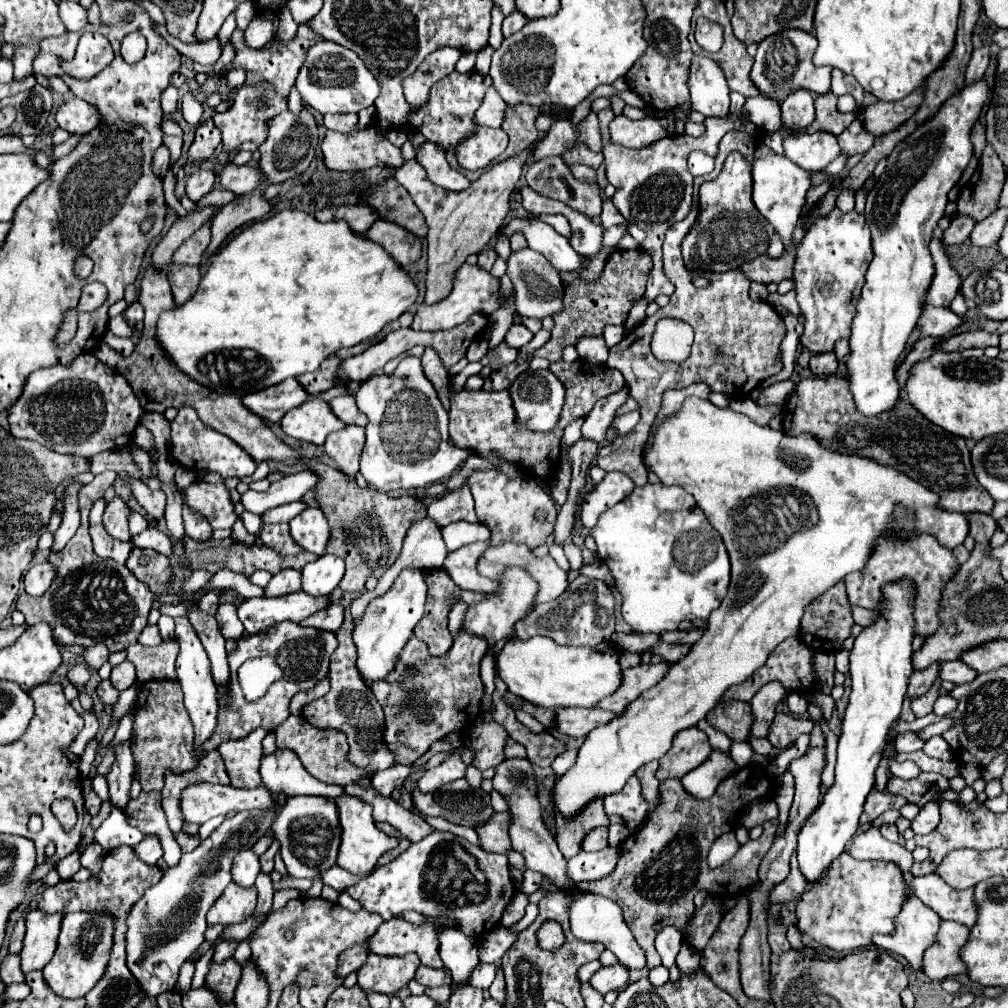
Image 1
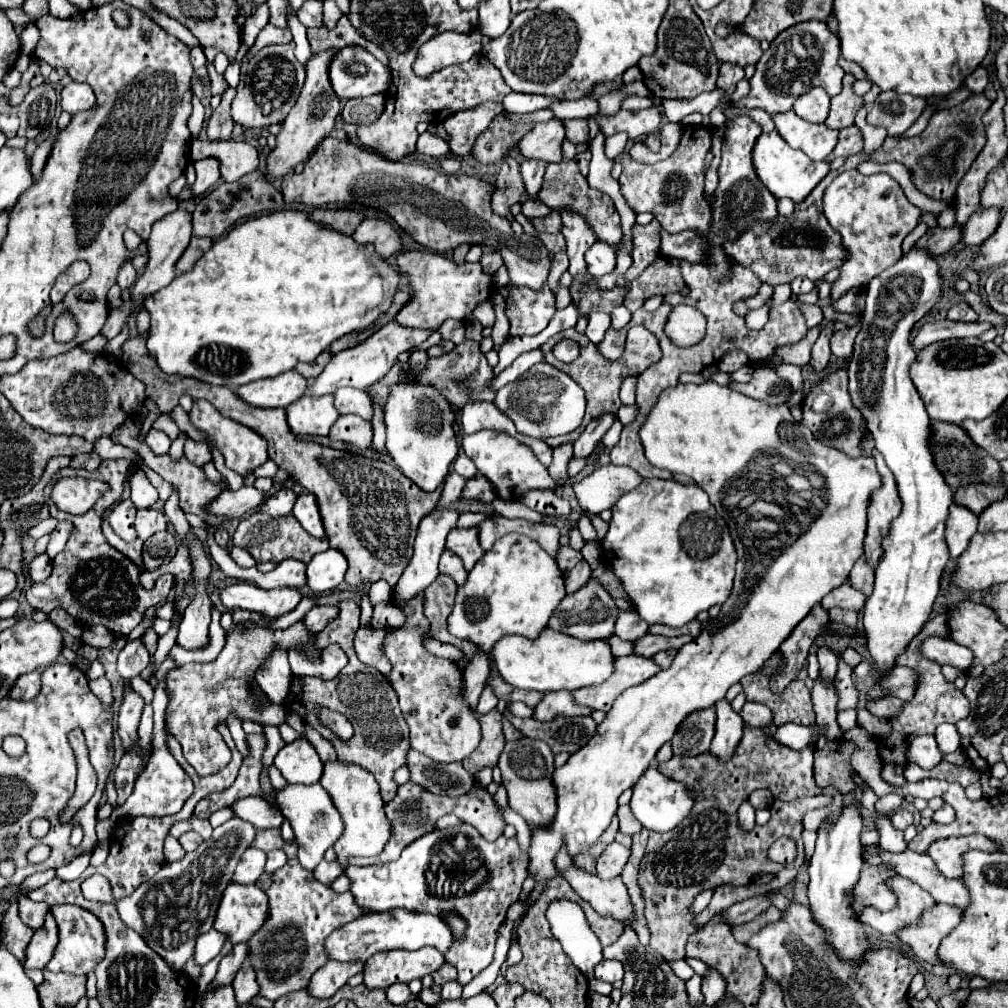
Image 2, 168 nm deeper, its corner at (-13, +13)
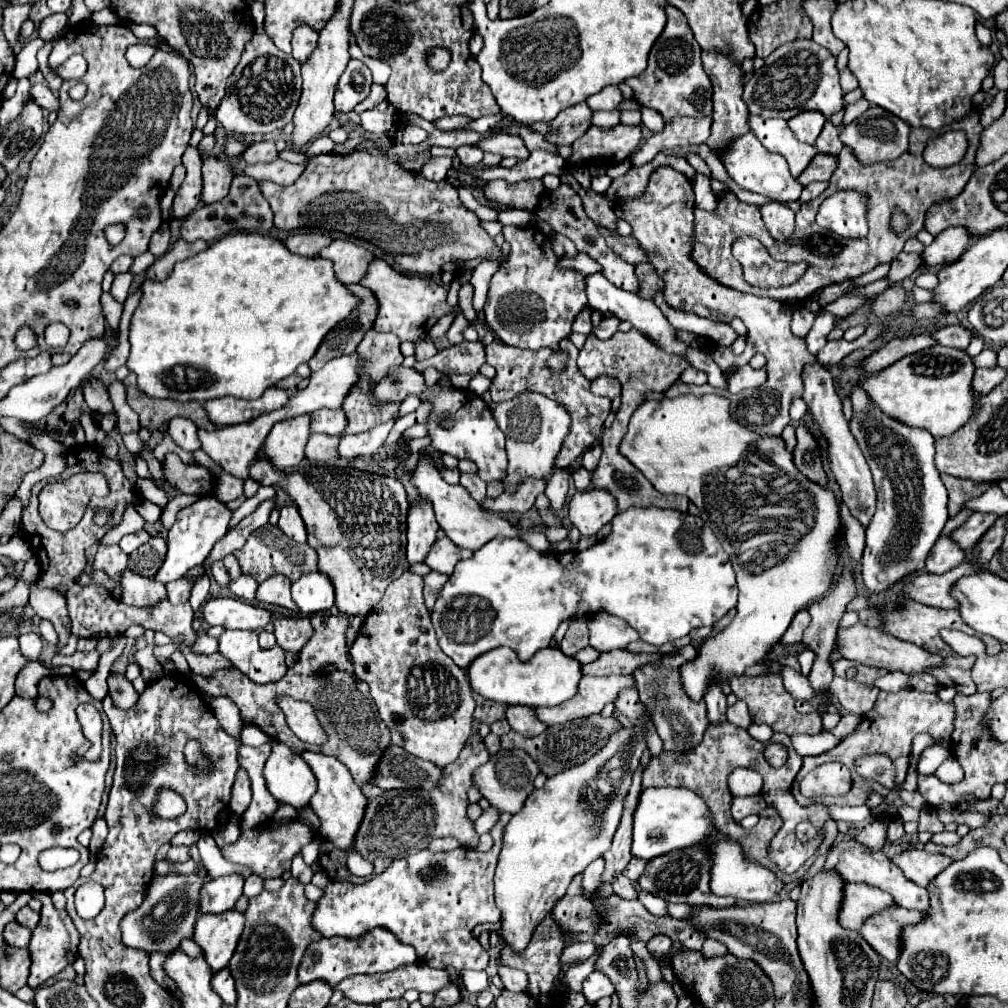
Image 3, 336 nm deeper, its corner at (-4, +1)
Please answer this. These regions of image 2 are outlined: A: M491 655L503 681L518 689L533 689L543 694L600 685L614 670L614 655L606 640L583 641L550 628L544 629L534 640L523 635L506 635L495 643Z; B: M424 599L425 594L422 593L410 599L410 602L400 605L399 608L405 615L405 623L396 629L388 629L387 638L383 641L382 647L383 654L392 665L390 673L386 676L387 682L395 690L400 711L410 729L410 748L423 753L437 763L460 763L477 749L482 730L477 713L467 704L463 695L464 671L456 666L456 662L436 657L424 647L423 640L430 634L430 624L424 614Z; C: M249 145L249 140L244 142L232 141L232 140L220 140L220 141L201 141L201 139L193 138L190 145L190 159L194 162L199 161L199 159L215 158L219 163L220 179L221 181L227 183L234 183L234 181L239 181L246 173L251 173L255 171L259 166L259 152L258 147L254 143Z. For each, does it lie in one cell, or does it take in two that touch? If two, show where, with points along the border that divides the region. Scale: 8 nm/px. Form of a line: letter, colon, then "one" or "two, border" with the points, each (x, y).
A: one
B: one
C: one

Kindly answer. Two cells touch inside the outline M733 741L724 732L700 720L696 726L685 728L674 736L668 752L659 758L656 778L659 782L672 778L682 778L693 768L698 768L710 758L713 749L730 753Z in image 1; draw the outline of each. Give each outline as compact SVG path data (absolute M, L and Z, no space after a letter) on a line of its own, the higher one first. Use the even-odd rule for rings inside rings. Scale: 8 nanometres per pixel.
M704 718L703 720L700 720L696 726L699 727L702 732L705 732L706 736L708 736L708 741L710 742L712 749L724 752L726 754L730 753L729 751L731 749L731 744L733 741L731 741L730 737L726 736L724 732L720 732L713 726L710 726L710 724L708 724L708 720Z
M691 726L674 736L668 752L659 758L656 778L659 782L672 778L682 778L693 768L706 763L713 751L708 736L699 727Z

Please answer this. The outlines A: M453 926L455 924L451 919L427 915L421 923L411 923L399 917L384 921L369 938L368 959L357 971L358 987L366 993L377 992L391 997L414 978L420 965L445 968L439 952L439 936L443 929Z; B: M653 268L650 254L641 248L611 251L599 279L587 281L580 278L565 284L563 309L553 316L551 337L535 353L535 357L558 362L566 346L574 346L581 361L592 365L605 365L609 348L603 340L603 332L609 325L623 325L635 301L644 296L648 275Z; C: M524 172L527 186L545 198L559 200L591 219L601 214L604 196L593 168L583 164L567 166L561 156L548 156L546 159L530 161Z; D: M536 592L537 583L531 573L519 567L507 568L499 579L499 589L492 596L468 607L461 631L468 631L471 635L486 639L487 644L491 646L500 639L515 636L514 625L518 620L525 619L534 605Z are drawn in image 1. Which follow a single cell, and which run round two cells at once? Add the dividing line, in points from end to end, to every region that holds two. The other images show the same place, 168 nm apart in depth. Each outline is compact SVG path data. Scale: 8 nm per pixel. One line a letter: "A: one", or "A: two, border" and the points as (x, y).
A: two, border (369, 953), (403, 955), (412, 951), (417, 955), (421, 964)
B: two, border (602, 336), (583, 336), (575, 344), (575, 347)
C: two, border (569, 166), (569, 171), (581, 181), (596, 181)
D: one

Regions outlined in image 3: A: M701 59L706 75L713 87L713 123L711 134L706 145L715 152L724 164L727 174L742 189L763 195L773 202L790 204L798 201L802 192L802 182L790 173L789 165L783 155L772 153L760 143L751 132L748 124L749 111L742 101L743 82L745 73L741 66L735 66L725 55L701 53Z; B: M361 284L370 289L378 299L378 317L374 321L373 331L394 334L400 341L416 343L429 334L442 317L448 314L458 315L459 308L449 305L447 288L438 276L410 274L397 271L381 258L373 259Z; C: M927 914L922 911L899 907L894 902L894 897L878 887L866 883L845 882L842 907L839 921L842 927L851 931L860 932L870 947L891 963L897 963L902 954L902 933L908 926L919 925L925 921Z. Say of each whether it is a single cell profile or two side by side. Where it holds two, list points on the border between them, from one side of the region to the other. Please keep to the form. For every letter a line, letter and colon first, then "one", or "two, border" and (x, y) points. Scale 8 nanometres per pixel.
A: two, border (750, 132), (738, 136), (719, 156)
B: one
C: two, border (895, 905), (890, 909), (869, 917), (861, 927), (860, 932)

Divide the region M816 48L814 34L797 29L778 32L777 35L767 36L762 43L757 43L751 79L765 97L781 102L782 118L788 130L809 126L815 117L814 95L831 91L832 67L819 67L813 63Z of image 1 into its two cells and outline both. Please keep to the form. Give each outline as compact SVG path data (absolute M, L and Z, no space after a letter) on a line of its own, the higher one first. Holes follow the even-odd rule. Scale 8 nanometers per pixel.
M788 29L777 35L767 36L762 43L757 43L755 61L750 72L751 79L765 97L782 103L794 90L807 90L814 95L831 91L832 67L816 66L813 57L817 48L817 39L813 33Z
M807 90L790 92L780 104L782 118L788 130L803 129L814 121L815 97Z

